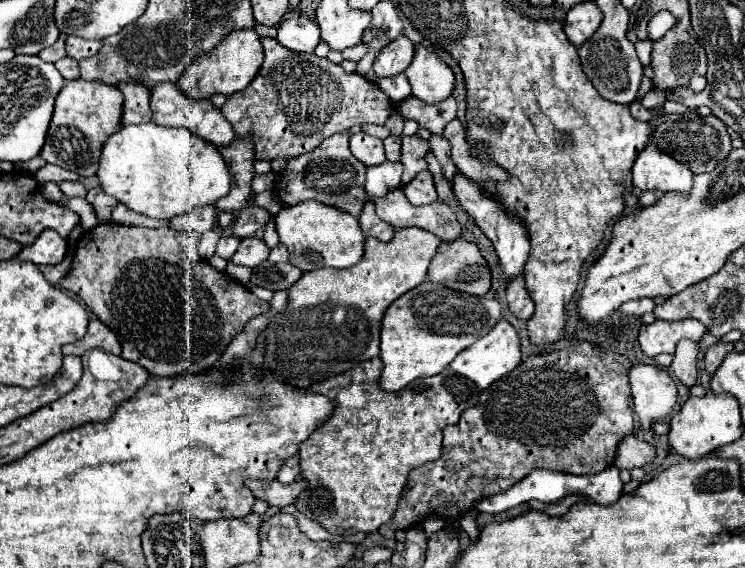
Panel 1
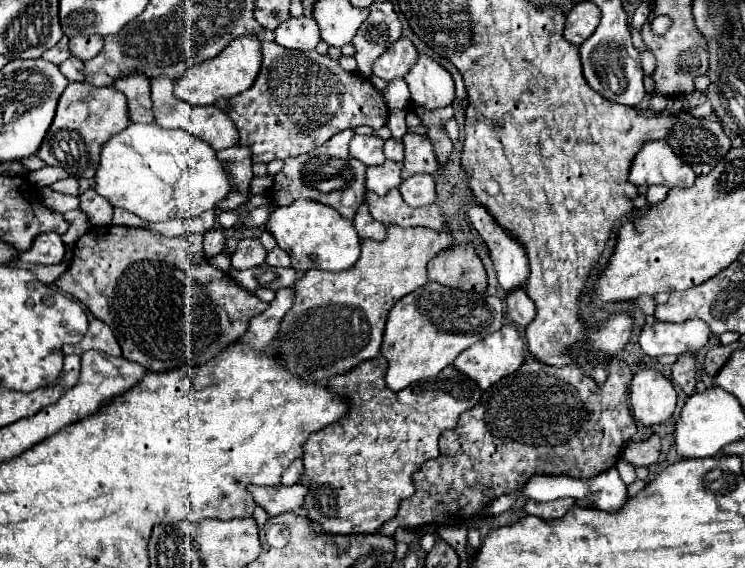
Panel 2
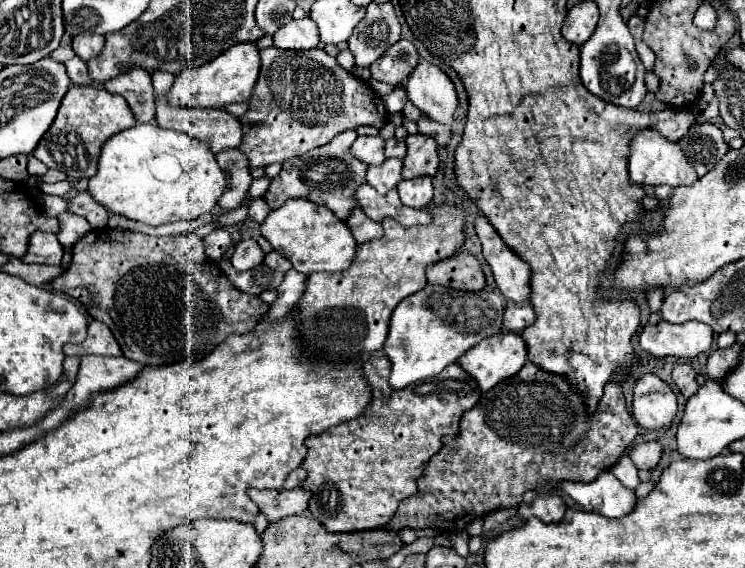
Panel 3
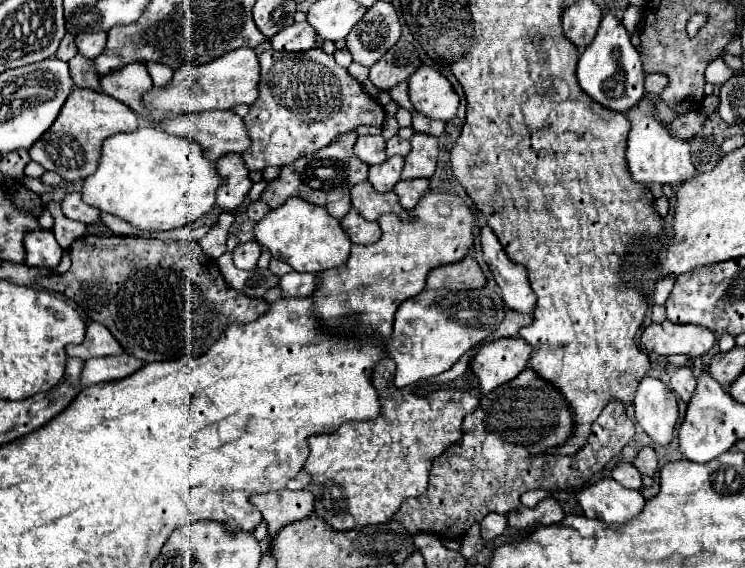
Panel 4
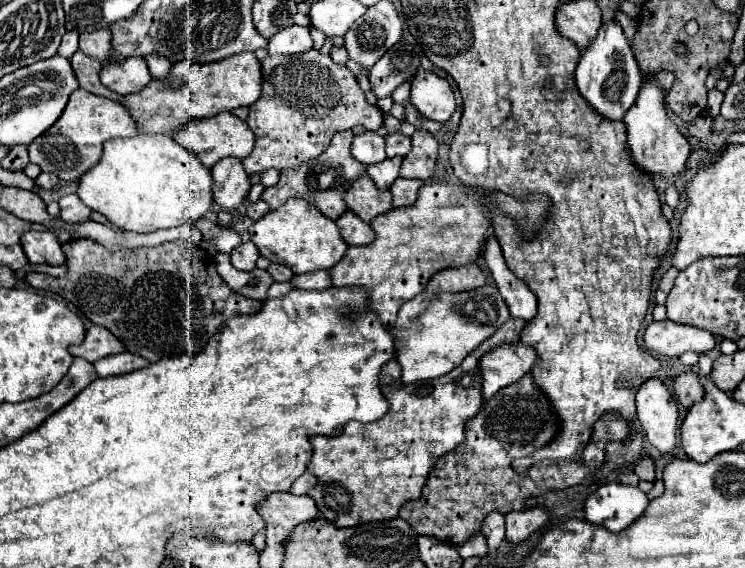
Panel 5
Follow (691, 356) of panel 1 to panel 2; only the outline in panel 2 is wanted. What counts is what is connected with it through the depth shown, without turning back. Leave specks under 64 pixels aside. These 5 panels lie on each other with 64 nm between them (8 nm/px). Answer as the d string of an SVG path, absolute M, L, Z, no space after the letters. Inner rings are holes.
M678 356L672 364L672 380L680 384L680 388L692 396L696 392L696 364L694 356Z

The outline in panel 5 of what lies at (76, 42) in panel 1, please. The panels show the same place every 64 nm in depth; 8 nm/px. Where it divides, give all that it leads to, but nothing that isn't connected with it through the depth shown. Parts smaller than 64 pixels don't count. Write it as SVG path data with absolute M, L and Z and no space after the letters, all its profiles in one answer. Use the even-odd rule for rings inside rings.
M104 28L104 30L96 30L96 32L84 32L80 34L80 50L86 52L88 56L96 58L96 60L106 60L110 58L110 52L112 52L112 32L110 28Z

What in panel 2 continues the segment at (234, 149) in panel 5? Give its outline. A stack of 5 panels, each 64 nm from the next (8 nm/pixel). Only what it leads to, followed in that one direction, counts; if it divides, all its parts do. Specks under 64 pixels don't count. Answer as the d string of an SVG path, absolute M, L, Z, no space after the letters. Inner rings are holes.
M154 78L152 80L152 102L154 102L154 116L156 116L158 126L162 126L162 128L182 128L188 134L208 142L214 150L224 150L224 148L238 144L238 128L234 126L232 118L226 112L222 112L216 106L186 104L172 94L172 88L174 88L174 82L170 78Z

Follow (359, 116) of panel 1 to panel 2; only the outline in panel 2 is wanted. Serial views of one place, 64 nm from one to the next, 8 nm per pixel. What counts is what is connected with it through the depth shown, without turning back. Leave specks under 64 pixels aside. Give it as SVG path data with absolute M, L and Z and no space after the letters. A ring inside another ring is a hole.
M276 42L262 44L262 58L264 58L262 70L256 82L242 96L236 96L234 100L230 100L234 108L228 112L240 132L238 144L250 148L252 162L268 164L276 158L286 160L288 156L300 156L322 146L326 140L330 140L334 134L346 128L356 128L356 126L366 124L378 130L386 124L388 108L382 94L360 74L346 72L338 64L338 60L322 56L316 50L310 50L310 52L288 50L288 48L278 46Z

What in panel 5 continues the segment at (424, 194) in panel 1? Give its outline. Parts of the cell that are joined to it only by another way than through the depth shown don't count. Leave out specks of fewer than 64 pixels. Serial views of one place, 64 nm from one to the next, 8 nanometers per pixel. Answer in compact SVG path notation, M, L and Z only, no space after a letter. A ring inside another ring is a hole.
M398 178L398 180L394 180L394 184L390 186L392 206L394 208L412 206L416 202L420 184L422 184L422 180L410 180L410 178Z

